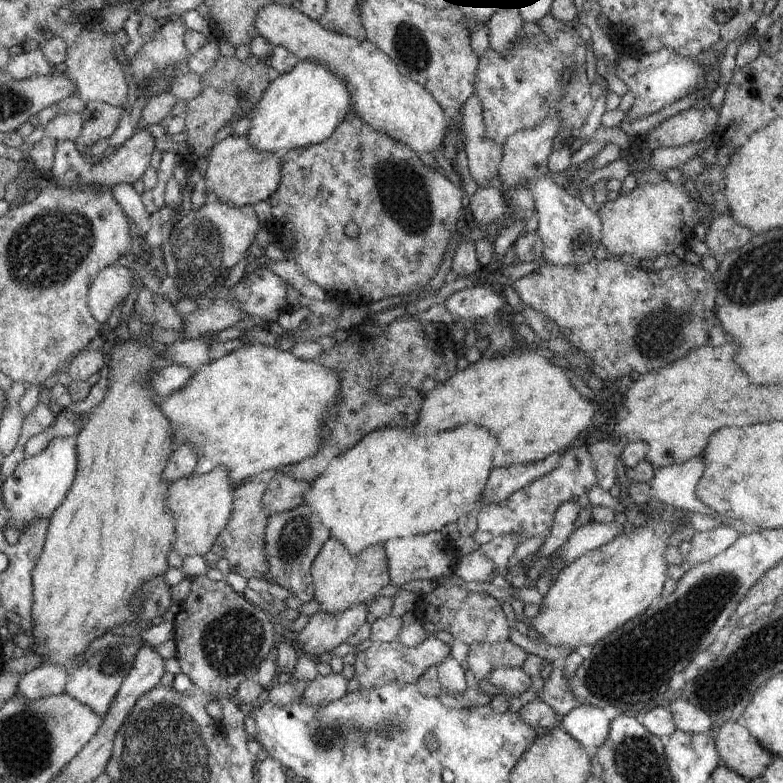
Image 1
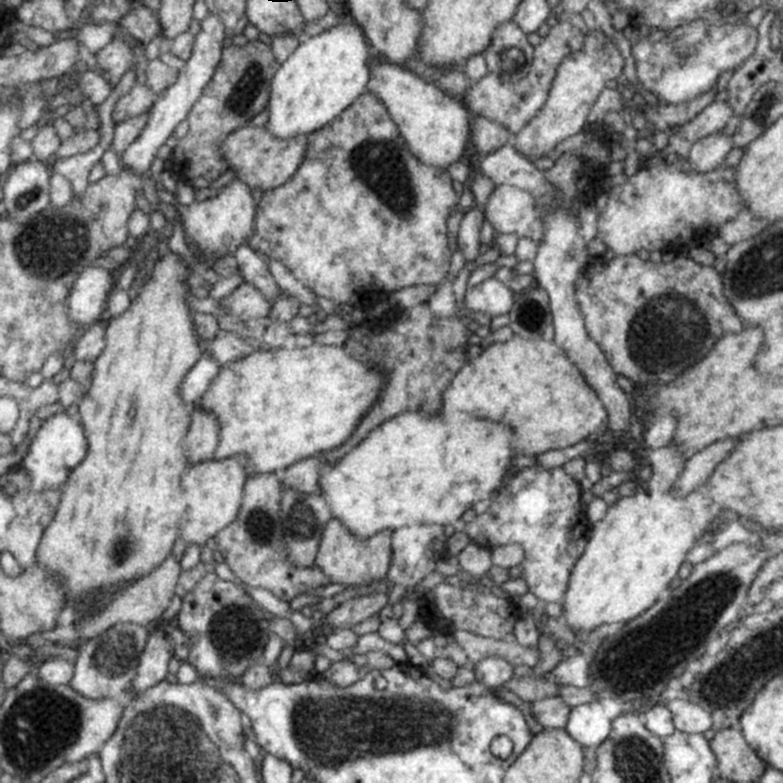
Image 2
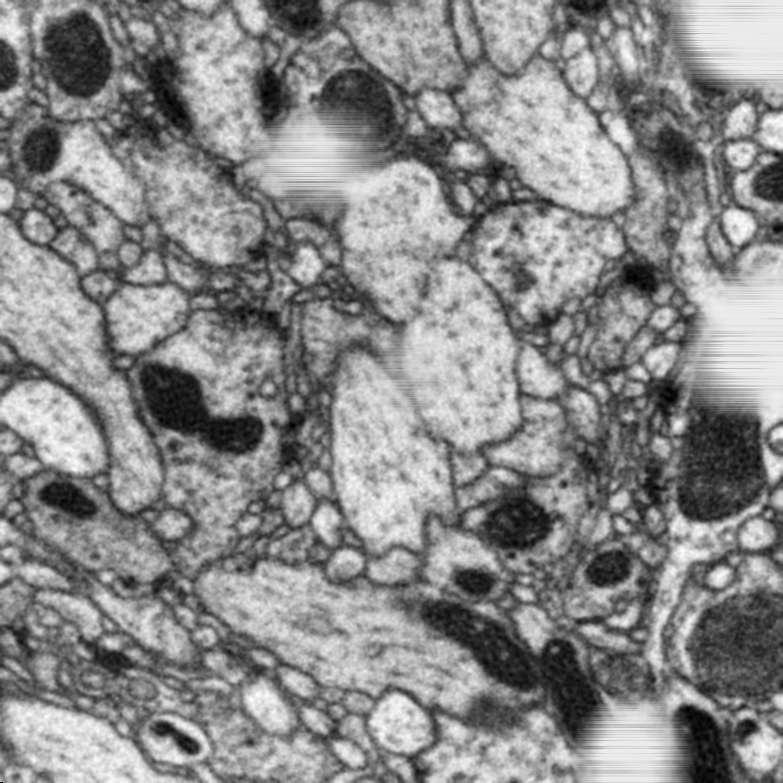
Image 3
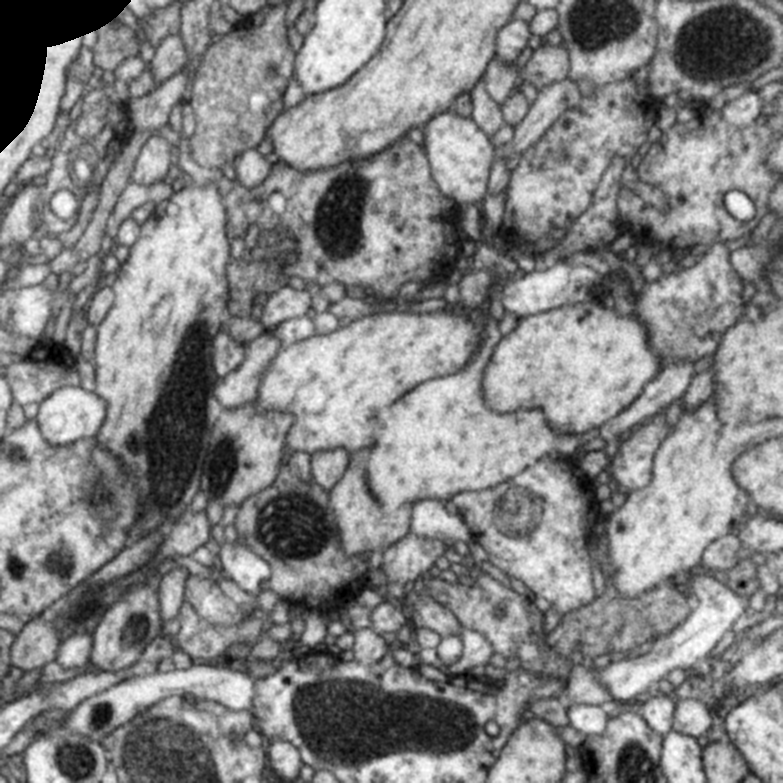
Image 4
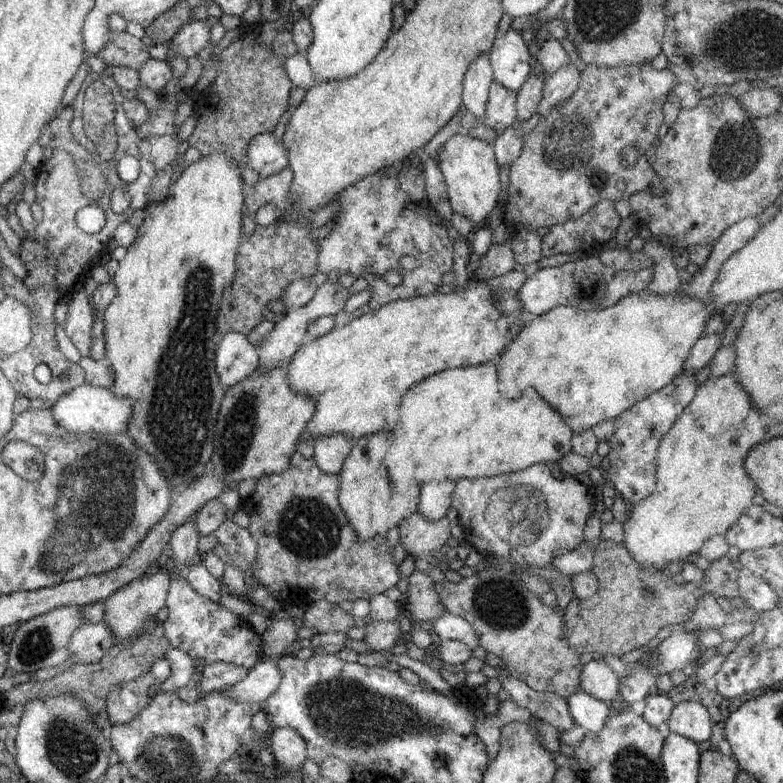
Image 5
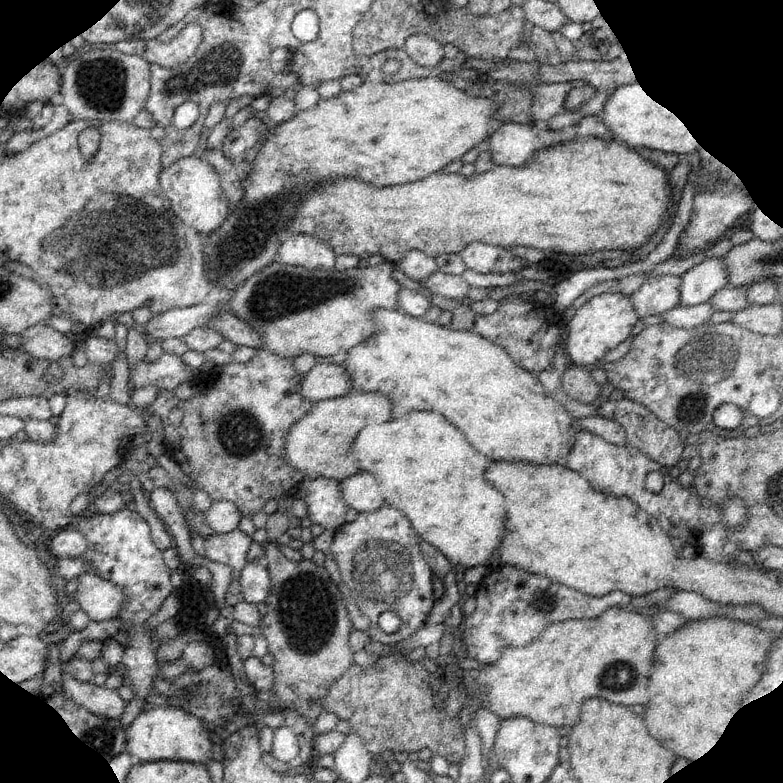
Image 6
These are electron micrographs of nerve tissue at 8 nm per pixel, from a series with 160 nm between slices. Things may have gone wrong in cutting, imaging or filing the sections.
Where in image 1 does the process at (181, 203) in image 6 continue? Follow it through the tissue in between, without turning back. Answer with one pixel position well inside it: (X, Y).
(39, 487)

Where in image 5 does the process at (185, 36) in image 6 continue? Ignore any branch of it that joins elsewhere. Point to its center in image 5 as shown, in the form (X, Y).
(12, 330)

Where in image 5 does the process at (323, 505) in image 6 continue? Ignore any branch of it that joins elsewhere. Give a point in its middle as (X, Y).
(421, 539)

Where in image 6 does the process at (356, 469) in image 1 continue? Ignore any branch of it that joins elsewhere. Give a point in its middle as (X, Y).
(426, 469)

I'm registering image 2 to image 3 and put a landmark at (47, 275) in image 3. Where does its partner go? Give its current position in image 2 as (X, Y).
(478, 38)

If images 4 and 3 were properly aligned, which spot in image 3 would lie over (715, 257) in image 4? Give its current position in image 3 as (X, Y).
(285, 58)

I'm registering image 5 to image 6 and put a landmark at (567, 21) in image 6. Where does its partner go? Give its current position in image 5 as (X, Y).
(230, 15)

